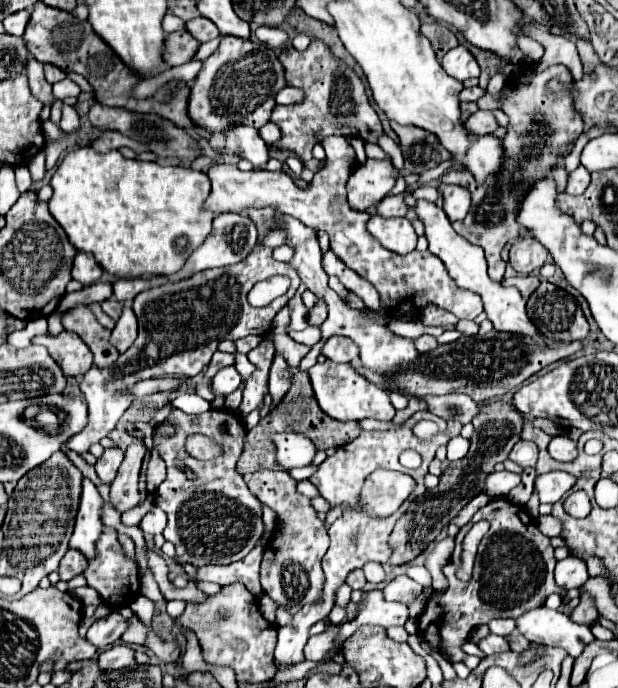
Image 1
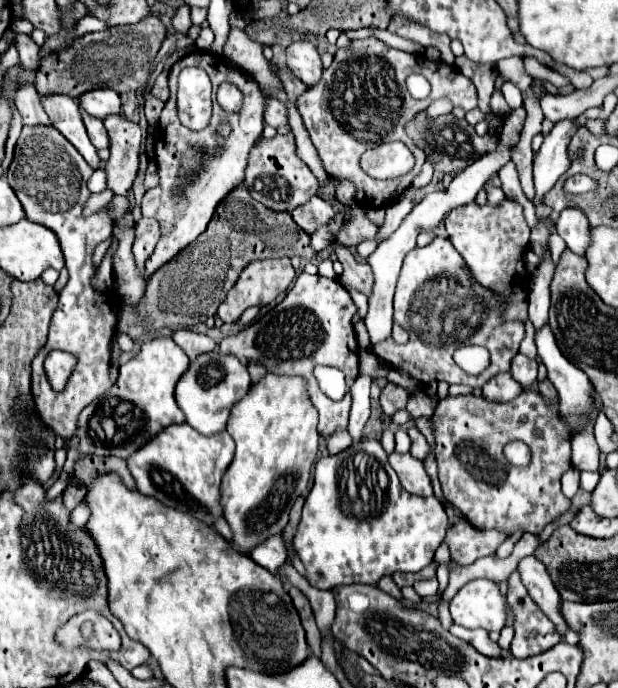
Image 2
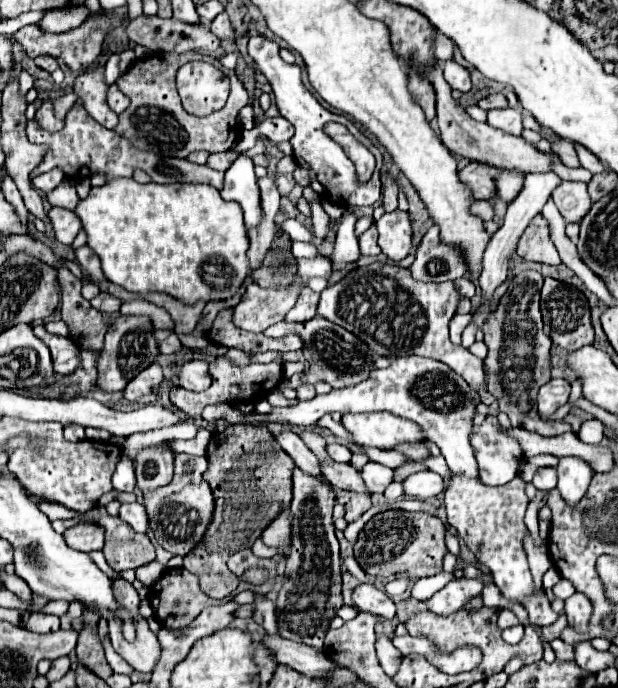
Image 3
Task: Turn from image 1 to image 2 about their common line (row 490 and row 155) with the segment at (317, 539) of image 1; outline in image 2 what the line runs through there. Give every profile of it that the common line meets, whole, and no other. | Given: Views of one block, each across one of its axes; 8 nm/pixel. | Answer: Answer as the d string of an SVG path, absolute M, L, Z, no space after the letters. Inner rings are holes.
M276 134L272 140L258 140L254 150L250 152L250 162L246 168L246 188L252 198L262 202L266 208L276 212L292 212L294 208L308 202L314 194L318 194L318 180L310 172L310 168L296 156L294 134Z

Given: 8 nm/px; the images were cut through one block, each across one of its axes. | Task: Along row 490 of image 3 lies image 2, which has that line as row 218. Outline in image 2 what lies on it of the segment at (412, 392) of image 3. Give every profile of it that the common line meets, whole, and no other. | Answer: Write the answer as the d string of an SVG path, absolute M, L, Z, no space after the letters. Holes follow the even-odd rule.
M504 200L498 206L492 204L464 204L454 208L446 218L448 240L462 254L472 278L492 290L502 300L502 318L504 320L520 320L526 324L528 320L528 280L530 274L524 268L524 252L530 238L530 228L524 220L522 206L512 200Z

